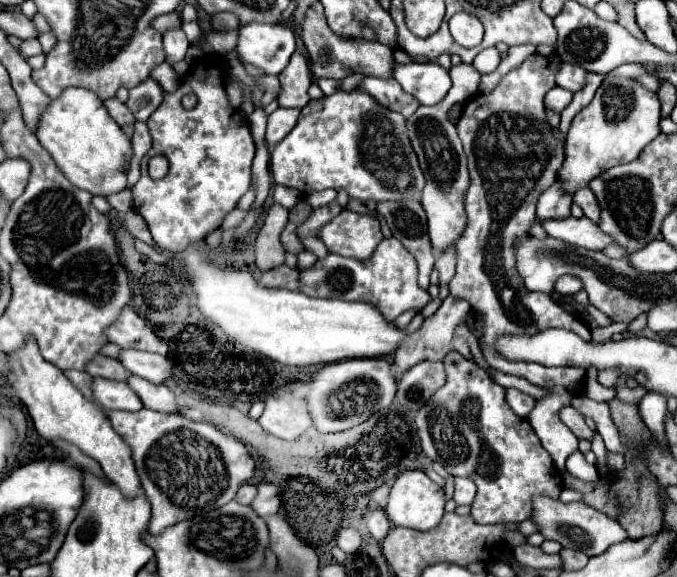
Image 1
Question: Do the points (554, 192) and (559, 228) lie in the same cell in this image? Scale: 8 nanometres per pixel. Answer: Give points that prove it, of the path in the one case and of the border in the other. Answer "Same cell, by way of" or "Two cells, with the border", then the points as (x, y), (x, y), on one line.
Two cells, with the border (540, 221), (546, 221), (549, 219), (562, 219), (571, 216)

